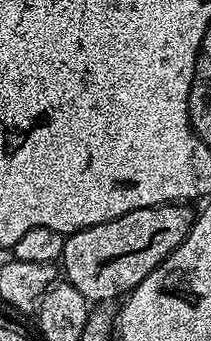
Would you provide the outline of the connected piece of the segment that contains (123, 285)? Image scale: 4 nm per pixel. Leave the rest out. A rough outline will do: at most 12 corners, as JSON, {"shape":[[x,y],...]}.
{"shape":[[180,201],[72,232],[63,278],[92,305],[127,296],[182,245]]}

